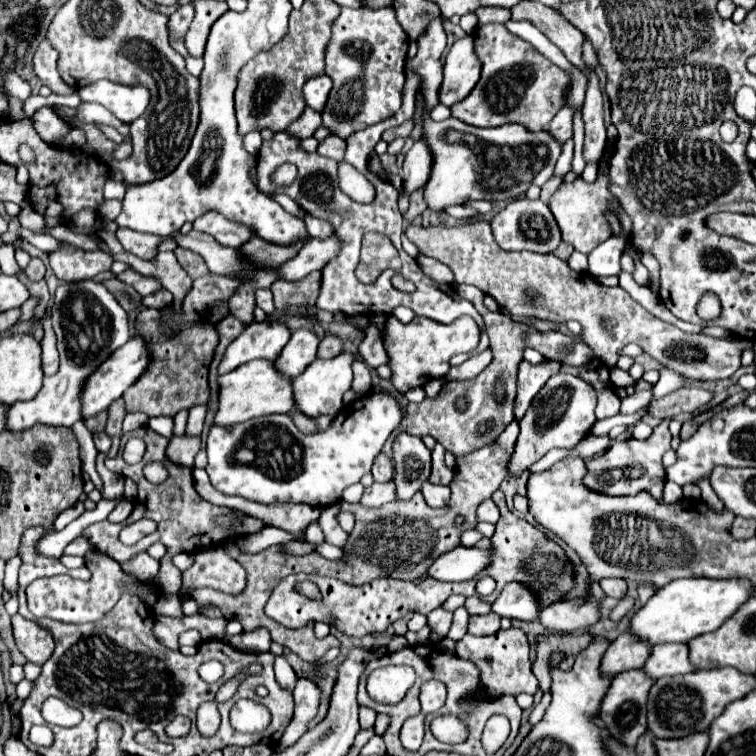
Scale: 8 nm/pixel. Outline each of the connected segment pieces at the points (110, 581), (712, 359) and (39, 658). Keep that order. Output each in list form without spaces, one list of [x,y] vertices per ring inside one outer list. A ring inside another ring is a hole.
[[[90,550],[86,556],[86,566],[92,572],[92,578],[88,582],[82,580],[74,580],[72,576],[50,576],[50,578],[38,578],[34,580],[28,590],[28,608],[36,618],[52,618],[52,620],[60,620],[66,624],[84,624],[84,622],[96,622],[102,620],[112,606],[118,602],[120,594],[130,592],[140,596],[142,600],[146,600],[146,604],[150,604],[150,608],[156,604],[156,596],[148,594],[146,590],[140,590],[134,586],[136,578],[128,576],[122,572],[120,564],[116,560],[112,560],[110,556],[98,552],[98,550]],[[128,584],[128,586],[122,586]]]
[[[474,222],[474,224],[462,224],[462,226],[408,226],[406,230],[408,238],[420,248],[424,256],[436,258],[442,264],[446,264],[454,272],[454,284],[472,284],[480,288],[484,294],[492,296],[502,310],[508,310],[510,316],[518,318],[540,318],[540,320],[556,320],[556,322],[568,322],[578,320],[582,326],[582,340],[592,348],[596,358],[600,358],[608,368],[614,368],[618,362],[618,352],[630,344],[636,342],[642,346],[646,354],[650,354],[660,364],[668,366],[670,370],[690,378],[690,380],[702,380],[702,382],[714,382],[722,378],[730,378],[740,368],[740,356],[744,348],[750,348],[752,342],[744,338],[732,338],[732,340],[718,340],[702,334],[686,334],[678,330],[676,326],[658,320],[648,310],[644,310],[626,290],[620,286],[606,288],[600,282],[592,280],[588,274],[574,272],[566,262],[556,258],[554,254],[536,254],[536,252],[506,252],[502,250],[494,236],[488,222]]]
[[[20,614],[12,616],[12,626],[14,626],[14,640],[20,652],[28,658],[28,662],[42,666],[54,652],[54,640],[50,632],[46,632],[40,624],[26,620]]]

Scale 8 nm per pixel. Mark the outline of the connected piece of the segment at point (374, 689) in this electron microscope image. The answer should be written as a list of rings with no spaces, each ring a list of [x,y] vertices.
[[[388,666],[374,670],[367,679],[367,692],[378,702],[396,704],[415,683],[416,673],[408,666]]]

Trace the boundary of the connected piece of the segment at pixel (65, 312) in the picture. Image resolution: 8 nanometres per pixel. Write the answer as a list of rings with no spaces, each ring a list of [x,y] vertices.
[[[82,280],[82,282],[62,282],[56,290],[54,304],[52,304],[52,328],[58,336],[58,352],[60,352],[60,370],[54,376],[44,376],[42,390],[28,402],[18,402],[10,406],[8,412],[8,424],[6,430],[26,430],[34,426],[36,422],[50,424],[50,426],[72,426],[74,422],[82,420],[82,400],[80,394],[84,390],[86,378],[98,370],[98,366],[120,346],[124,346],[130,340],[130,324],[128,314],[122,306],[114,300],[114,296],[94,280]]]

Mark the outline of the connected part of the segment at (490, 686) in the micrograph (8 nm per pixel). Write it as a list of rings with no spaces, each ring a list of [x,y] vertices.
[[[508,628],[508,630],[500,630],[494,636],[472,636],[466,634],[462,640],[456,642],[456,654],[472,660],[482,676],[482,686],[490,696],[502,696],[502,694],[510,694],[510,696],[518,696],[522,692],[526,694],[534,694],[538,690],[538,682],[532,674],[532,662],[530,662],[530,644],[526,634],[520,628]]]

